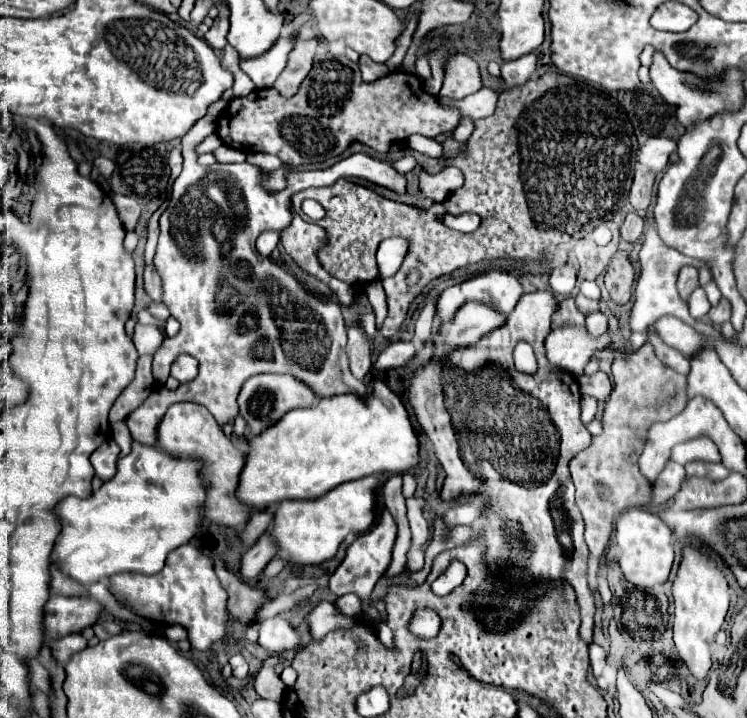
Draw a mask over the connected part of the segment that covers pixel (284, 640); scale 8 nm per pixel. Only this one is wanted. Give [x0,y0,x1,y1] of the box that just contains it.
[259,617,301,655]

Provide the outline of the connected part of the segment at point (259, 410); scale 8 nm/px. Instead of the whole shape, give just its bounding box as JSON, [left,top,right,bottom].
[239,375,315,435]

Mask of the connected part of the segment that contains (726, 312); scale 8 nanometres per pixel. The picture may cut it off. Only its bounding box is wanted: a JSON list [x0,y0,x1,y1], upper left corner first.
[707,303,731,327]

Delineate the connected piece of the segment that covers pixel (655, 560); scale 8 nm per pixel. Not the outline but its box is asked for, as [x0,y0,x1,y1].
[615,507,673,587]

